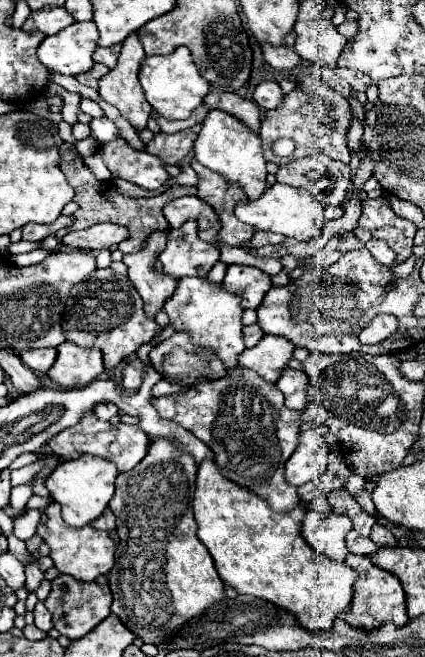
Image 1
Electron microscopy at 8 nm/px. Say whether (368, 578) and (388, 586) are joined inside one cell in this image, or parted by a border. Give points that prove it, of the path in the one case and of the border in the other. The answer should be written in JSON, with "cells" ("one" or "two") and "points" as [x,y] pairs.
{"cells":"one","points":[[378,584]]}

